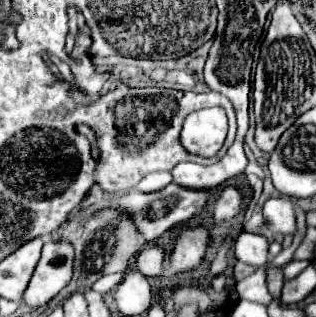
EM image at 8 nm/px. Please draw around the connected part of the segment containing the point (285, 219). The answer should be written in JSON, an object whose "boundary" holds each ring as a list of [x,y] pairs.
{"boundary":[[[277,197],[277,199],[265,201],[265,205],[263,205],[263,217],[265,217],[267,227],[273,233],[279,233],[283,237],[297,233],[295,205],[291,203],[291,199]]]}

